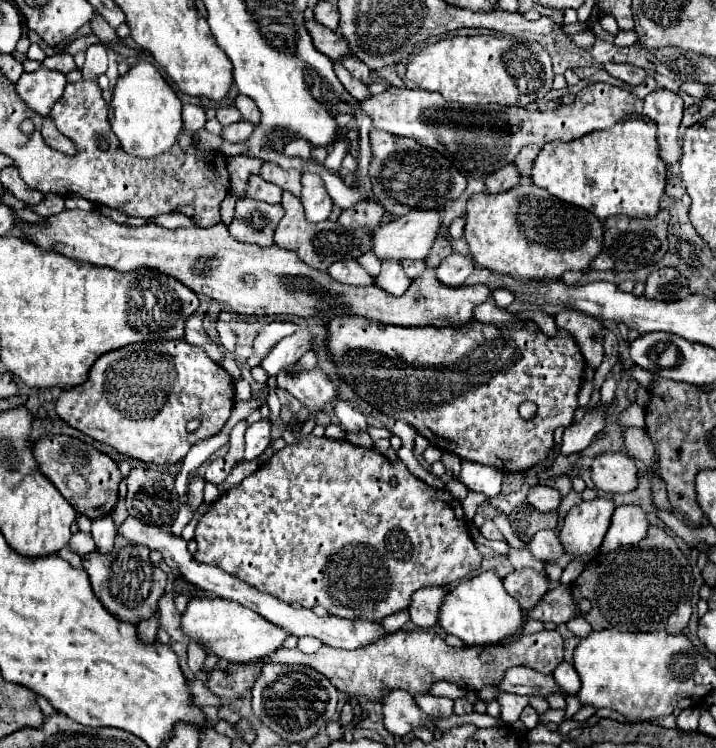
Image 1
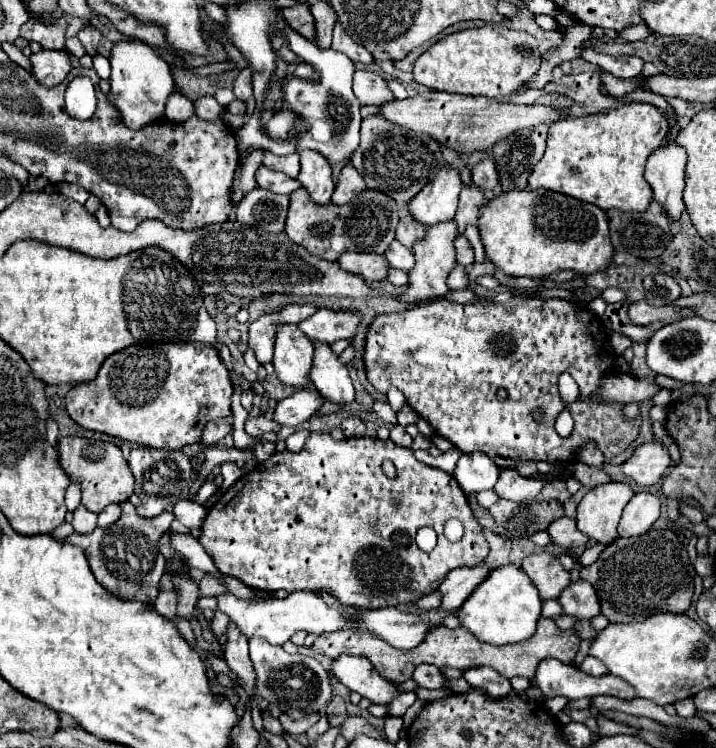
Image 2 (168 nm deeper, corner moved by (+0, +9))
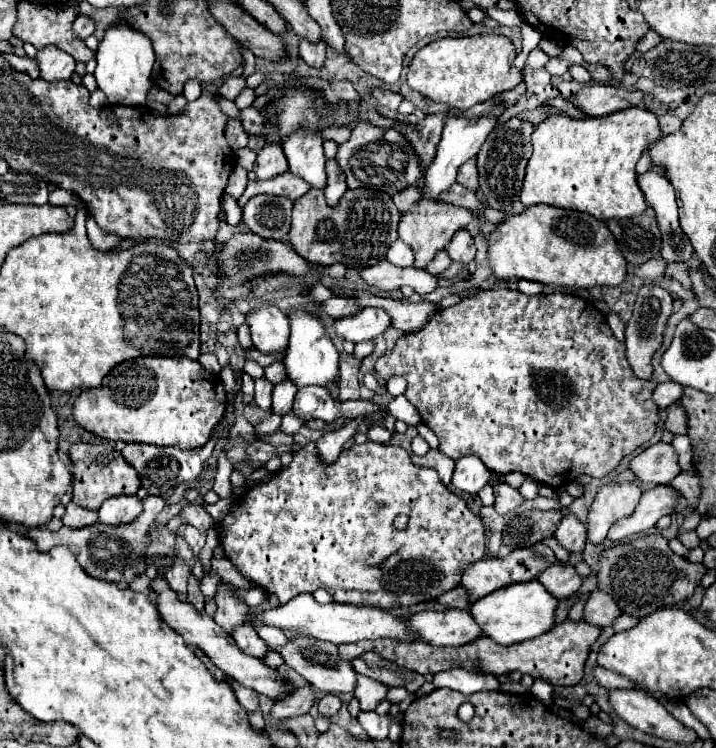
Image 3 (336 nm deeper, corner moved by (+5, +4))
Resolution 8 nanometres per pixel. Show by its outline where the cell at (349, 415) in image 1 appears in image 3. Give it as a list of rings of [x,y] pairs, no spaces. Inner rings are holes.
[[[289,311],[289,349],[285,355],[289,379],[297,387],[327,385],[339,377],[339,353],[321,319],[309,311]]]

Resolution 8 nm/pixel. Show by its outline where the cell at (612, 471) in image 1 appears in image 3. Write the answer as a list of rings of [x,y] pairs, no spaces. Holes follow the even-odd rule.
[[[661,441],[657,445],[651,445],[643,453],[639,453],[631,461],[631,471],[643,483],[667,485],[681,473],[681,467],[679,467],[675,449],[669,443]]]

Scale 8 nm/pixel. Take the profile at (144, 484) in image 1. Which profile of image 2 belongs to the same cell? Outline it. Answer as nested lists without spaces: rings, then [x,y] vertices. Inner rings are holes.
[[[134,448],[128,458],[130,470],[136,480],[136,496],[140,498],[140,504],[136,506],[136,512],[142,518],[152,518],[162,512],[168,512],[180,498],[182,492],[186,494],[190,482],[192,482],[192,466],[190,456],[180,450],[156,450],[156,448]]]

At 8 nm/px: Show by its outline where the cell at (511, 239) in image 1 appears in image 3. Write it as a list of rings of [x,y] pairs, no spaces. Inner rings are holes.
[[[533,205],[527,207],[521,215],[513,215],[497,225],[497,231],[489,239],[489,265],[497,279],[527,279],[537,281],[551,287],[563,287],[569,291],[575,289],[591,289],[595,285],[619,285],[627,275],[627,261],[621,257],[617,249],[615,237],[609,233],[603,221],[597,221],[589,213],[549,207],[549,205]]]

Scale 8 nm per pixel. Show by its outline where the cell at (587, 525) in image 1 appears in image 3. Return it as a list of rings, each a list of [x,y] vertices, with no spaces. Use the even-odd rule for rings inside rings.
[[[619,481],[607,483],[599,489],[591,509],[589,509],[589,527],[587,537],[591,543],[601,543],[607,537],[609,527],[623,517],[633,515],[639,499],[641,499],[641,485],[633,481]]]

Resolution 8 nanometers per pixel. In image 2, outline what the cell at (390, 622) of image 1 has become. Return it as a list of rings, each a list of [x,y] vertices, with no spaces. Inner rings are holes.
[[[434,590],[434,592],[430,592],[430,596],[422,596],[422,598],[416,602],[416,606],[418,606],[420,610],[438,608],[438,606],[440,606],[440,594]]]

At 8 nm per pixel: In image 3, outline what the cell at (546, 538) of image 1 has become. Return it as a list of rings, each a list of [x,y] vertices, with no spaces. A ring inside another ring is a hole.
[[[565,515],[555,531],[555,539],[569,551],[581,553],[587,543],[587,529],[575,515]]]

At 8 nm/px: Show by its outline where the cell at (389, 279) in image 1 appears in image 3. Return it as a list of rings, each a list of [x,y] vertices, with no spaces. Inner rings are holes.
[[[397,239],[387,251],[387,261],[397,267],[411,267],[413,265],[413,249],[409,249],[409,245],[405,245],[401,239]]]

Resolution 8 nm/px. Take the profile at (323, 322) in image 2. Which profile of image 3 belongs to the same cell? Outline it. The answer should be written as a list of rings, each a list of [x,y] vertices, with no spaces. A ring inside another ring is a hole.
[[[365,307],[361,313],[357,313],[353,317],[337,319],[333,325],[335,333],[339,333],[341,337],[345,337],[347,341],[353,341],[353,343],[375,339],[377,335],[385,333],[391,327],[393,327],[391,315],[387,311],[375,309],[375,307]]]

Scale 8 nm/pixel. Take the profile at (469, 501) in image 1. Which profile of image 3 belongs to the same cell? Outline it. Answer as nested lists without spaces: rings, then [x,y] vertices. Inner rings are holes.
[[[495,483],[493,485],[493,491],[495,491],[495,503],[493,503],[493,509],[497,513],[509,513],[513,509],[517,509],[521,503],[523,503],[523,497],[519,495],[517,489],[509,487],[507,483]]]

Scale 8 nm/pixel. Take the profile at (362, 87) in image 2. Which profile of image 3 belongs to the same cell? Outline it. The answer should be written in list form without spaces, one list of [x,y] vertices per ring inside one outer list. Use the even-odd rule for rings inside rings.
[[[373,89],[373,99],[381,105],[381,107],[387,107],[389,111],[397,111],[399,103],[405,99],[401,93],[395,93],[395,91],[383,91],[383,89]]]

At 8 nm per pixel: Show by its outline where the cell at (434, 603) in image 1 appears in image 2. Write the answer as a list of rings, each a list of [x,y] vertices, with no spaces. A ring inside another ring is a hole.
[[[484,564],[472,566],[472,568],[462,566],[462,568],[450,572],[446,576],[446,580],[442,580],[442,584],[438,586],[438,592],[442,596],[440,608],[446,612],[456,612],[488,572],[490,572],[490,568]]]

